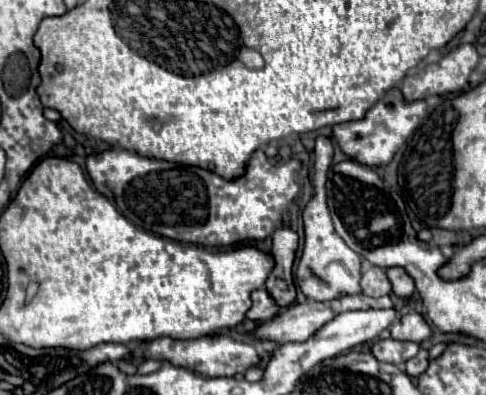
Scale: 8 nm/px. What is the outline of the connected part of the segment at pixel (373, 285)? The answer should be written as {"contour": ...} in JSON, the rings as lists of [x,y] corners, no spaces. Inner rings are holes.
{"contour":[[[373,267],[367,273],[363,273],[361,279],[361,289],[365,295],[369,297],[381,297],[381,295],[389,295],[391,293],[391,281],[385,275],[383,267]]]}

